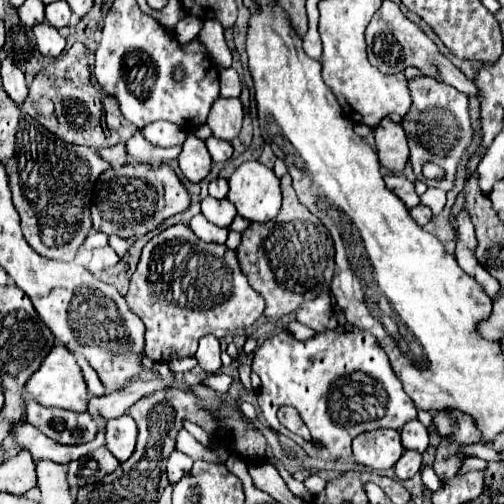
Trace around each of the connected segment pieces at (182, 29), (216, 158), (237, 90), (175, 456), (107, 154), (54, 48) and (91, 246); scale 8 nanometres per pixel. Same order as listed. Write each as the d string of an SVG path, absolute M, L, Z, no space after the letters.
M185 16L185 18L175 26L175 36L177 36L177 40L179 40L181 44L187 44L187 42L191 42L191 40L199 34L201 26L203 26L203 22L201 22L199 18L189 18L189 16Z
M209 136L209 138L205 140L205 146L207 146L213 162L225 162L225 160L231 158L231 154L233 154L231 142L219 140L219 138L215 138L215 136Z
M225 68L219 72L219 82L221 82L221 96L223 98L233 98L241 94L241 78L235 68Z
M171 452L171 456L167 458L167 464L165 464L165 474L167 474L169 484L177 484L179 478L183 478L185 474L189 474L191 464L193 464L193 460L187 454L183 454L183 452Z
M117 144L117 146L111 146L111 148L101 148L99 156L103 160L107 160L111 166L123 166L127 162L125 144Z
M47 22L37 24L33 28L35 38L37 38L37 48L41 50L43 56L59 56L65 48L65 38L59 34L59 30Z
M89 232L89 236L83 242L85 250L95 250L95 248L103 248L108 245L108 236L101 234L101 232Z

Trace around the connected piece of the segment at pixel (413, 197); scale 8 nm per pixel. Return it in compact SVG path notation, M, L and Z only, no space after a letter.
M389 174L389 176L385 176L383 180L385 180L385 186L387 186L391 192L395 192L395 194L405 202L407 208L413 208L413 206L419 204L419 196L417 196L417 192L415 192L415 186L413 186L405 176Z

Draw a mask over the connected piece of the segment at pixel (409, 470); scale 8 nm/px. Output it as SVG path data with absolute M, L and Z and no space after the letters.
M405 450L403 452L403 456L399 458L399 462L395 464L395 468L393 468L393 472L395 472L395 476L399 478L399 480L407 480L407 478L413 478L417 472L419 472L419 468L421 468L421 454L419 452L413 452L413 450Z

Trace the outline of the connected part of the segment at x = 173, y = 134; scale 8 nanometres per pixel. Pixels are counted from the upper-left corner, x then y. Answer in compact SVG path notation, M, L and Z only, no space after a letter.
M163 120L145 126L143 132L151 144L159 147L179 146L187 138L184 128L179 128L177 124L171 124L171 122L163 122Z

